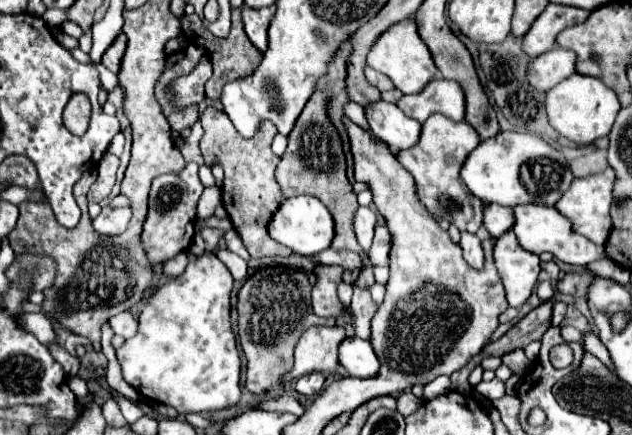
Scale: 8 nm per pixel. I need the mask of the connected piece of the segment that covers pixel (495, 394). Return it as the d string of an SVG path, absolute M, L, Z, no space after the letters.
M492 379L492 381L480 381L478 385L474 385L474 391L484 395L486 399L498 399L502 397L506 391L504 391L504 383L500 379Z

